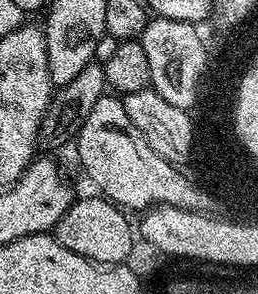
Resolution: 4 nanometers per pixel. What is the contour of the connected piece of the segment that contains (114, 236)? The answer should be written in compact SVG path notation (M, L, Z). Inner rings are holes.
M102 195L95 197L83 197L72 200L70 207L61 215L61 219L55 225L53 236L61 247L81 255L85 259L94 261L97 265L121 265L128 260L131 248L137 242L133 232L133 221L128 214L118 205L108 201ZM132 233L132 234L131 234Z

